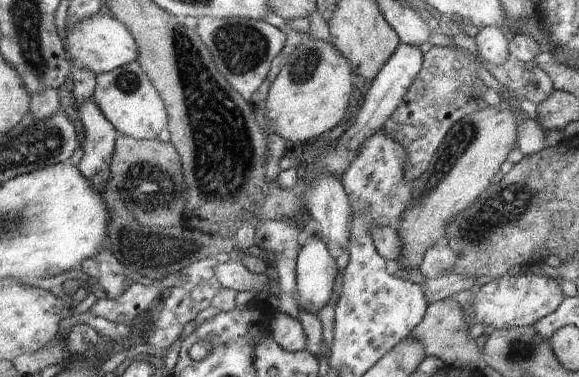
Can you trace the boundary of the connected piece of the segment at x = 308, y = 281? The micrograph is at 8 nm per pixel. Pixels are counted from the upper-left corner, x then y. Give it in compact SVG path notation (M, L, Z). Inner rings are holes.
M308 233L296 260L298 302L305 313L317 316L329 303L338 271L336 259L322 243L321 236Z

